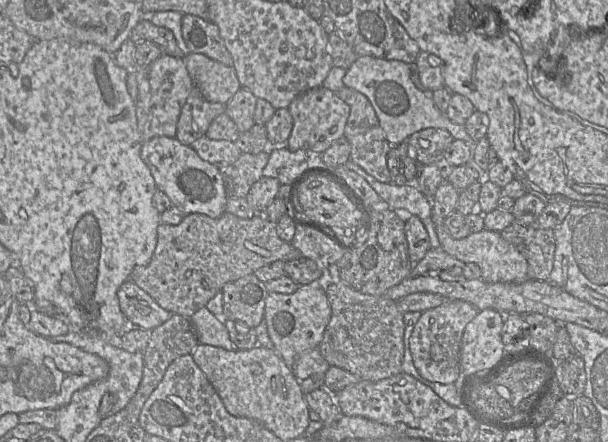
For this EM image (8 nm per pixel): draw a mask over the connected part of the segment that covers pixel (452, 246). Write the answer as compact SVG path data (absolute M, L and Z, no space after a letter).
M432 210L432 221L440 242L440 247L450 256L464 262L474 263L481 270L481 279L488 283L522 283L529 279L528 263L521 250L505 241L500 232L483 229L471 233L462 239L454 239L445 226L445 219L439 217Z

